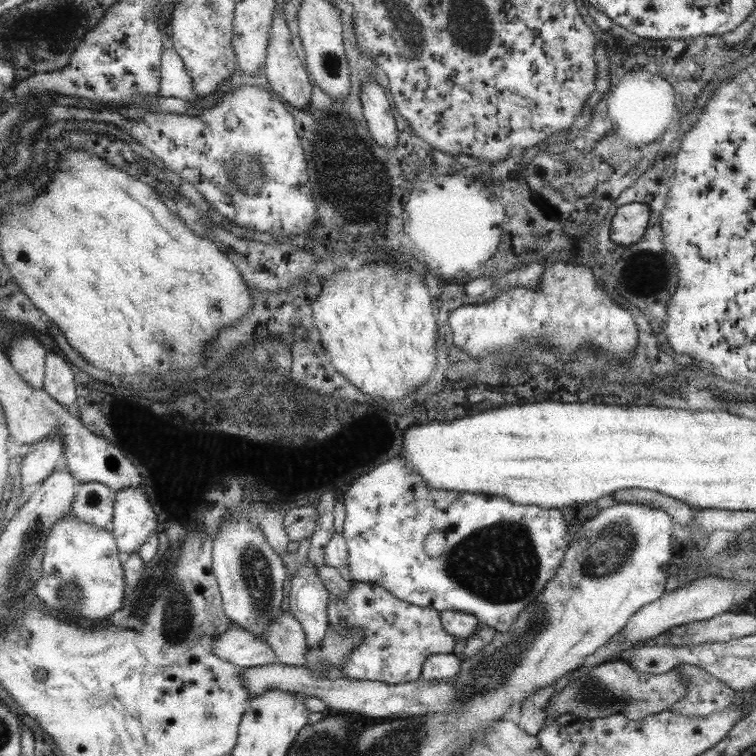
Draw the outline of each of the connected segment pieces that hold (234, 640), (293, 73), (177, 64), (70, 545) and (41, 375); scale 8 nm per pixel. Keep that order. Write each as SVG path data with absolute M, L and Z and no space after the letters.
M236 626L216 638L213 653L243 669L267 665L276 657L265 640L259 640L250 632Z
M277 6L277 9L274 10L273 19L272 30L269 33L269 46L266 49L266 65L263 72L275 93L281 94L282 98L285 98L286 102L290 102L292 107L304 108L306 104L310 103L311 93L314 91L311 87L312 80L292 45L290 28L286 23L284 10L280 6Z
M173 49L162 52L162 82L160 94L168 97L178 97L186 101L198 99L192 88L192 79L189 77L184 61Z
M72 514L58 520L46 544L46 558L41 579L35 584L37 596L52 610L66 616L80 616L100 622L120 610L124 598L122 560L117 539L110 528L86 524Z
M34 334L16 336L14 342L10 342L8 350L13 358L14 366L21 372L21 375L31 385L44 389L49 351L40 339Z

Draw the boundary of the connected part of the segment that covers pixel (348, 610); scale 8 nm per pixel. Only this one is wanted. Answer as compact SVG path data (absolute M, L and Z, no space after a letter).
M352 580L351 591L346 596L331 596L329 598L329 624L336 628L360 628L364 634L363 640L355 646L354 652L343 664L342 676L362 680L386 682L397 685L414 682L421 678L425 661L433 654L450 654L453 652L455 638L445 630L441 623L441 611L430 607L414 606L413 603L399 599L385 587L368 582Z

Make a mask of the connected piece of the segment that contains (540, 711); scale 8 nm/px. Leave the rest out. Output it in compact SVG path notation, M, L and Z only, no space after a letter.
M548 685L545 687L540 687L536 689L533 694L530 693L525 701L521 704L520 710L520 720L518 720L518 726L523 727L531 735L537 736L539 730L543 727L546 718L548 718L547 711L545 710L547 706L547 700L555 693L554 686Z

